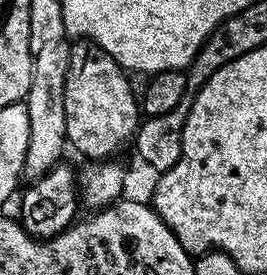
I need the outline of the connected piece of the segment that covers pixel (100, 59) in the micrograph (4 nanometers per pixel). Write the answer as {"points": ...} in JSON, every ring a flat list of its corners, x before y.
{"points":[[87,40,72,42,70,64,66,72,66,136,68,146,78,153,85,154,88,160,108,160,133,141,136,128,142,121,142,106,138,94,132,91,128,83,129,75,116,63,101,46,95,46]]}

